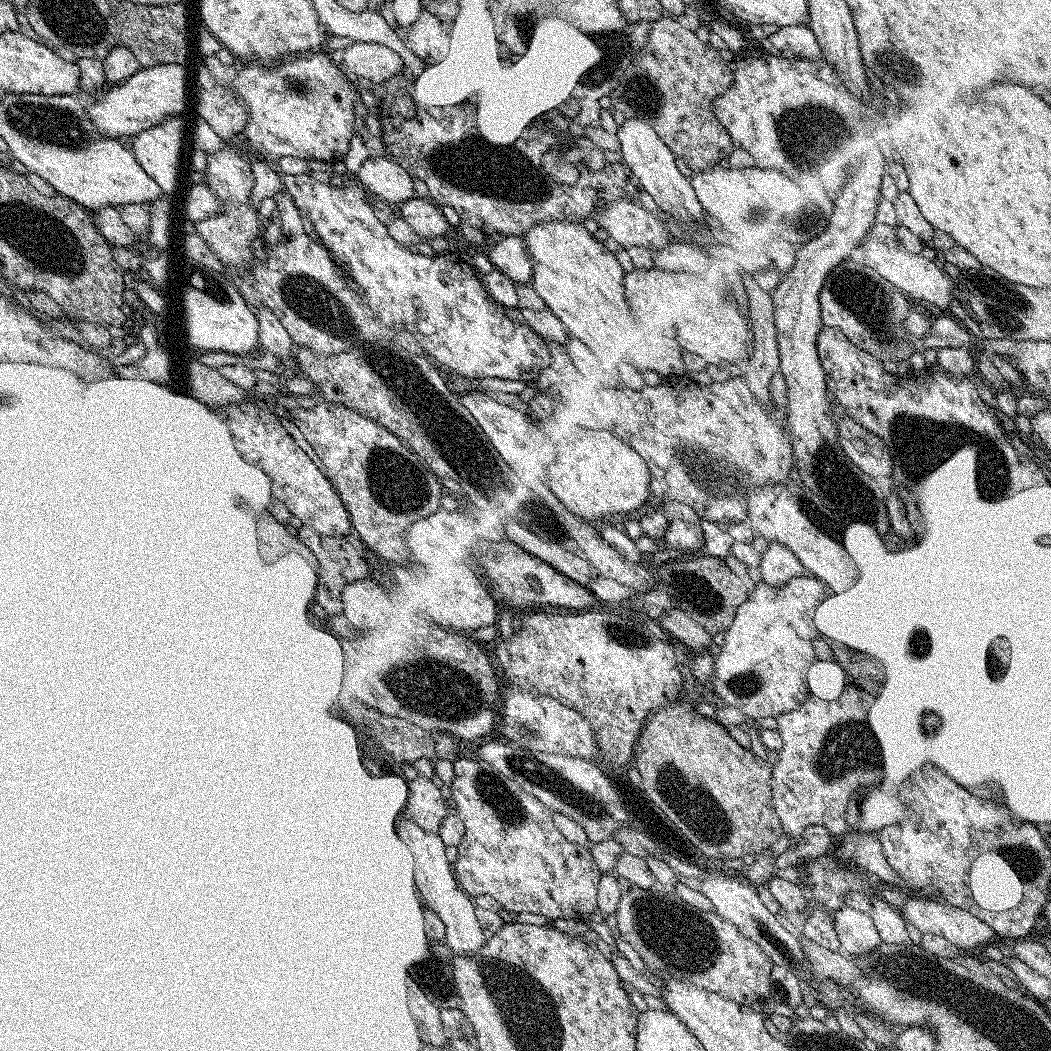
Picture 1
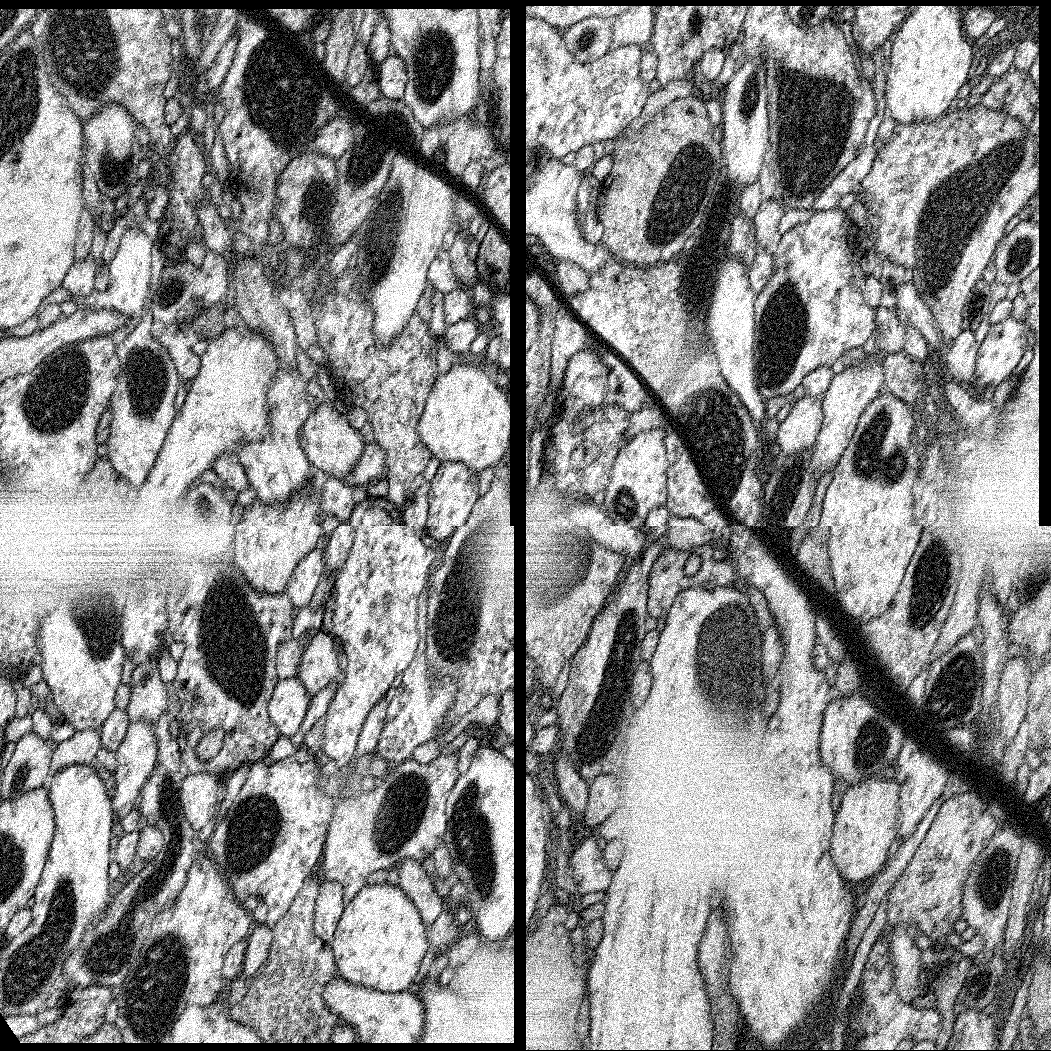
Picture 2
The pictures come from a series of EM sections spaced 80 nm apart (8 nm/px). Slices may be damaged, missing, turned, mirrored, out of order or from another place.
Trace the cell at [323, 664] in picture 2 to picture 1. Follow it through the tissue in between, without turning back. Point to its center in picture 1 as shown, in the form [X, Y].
[426, 219]

